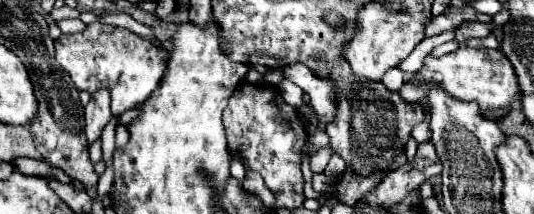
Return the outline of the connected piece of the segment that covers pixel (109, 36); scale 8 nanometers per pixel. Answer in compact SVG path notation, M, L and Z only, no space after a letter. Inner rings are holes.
M102 22L88 24L84 32L62 34L56 40L56 60L70 74L78 90L94 92L102 86L112 92L112 112L122 114L142 104L160 84L166 70L168 52L160 44L150 44L126 28L108 26Z

